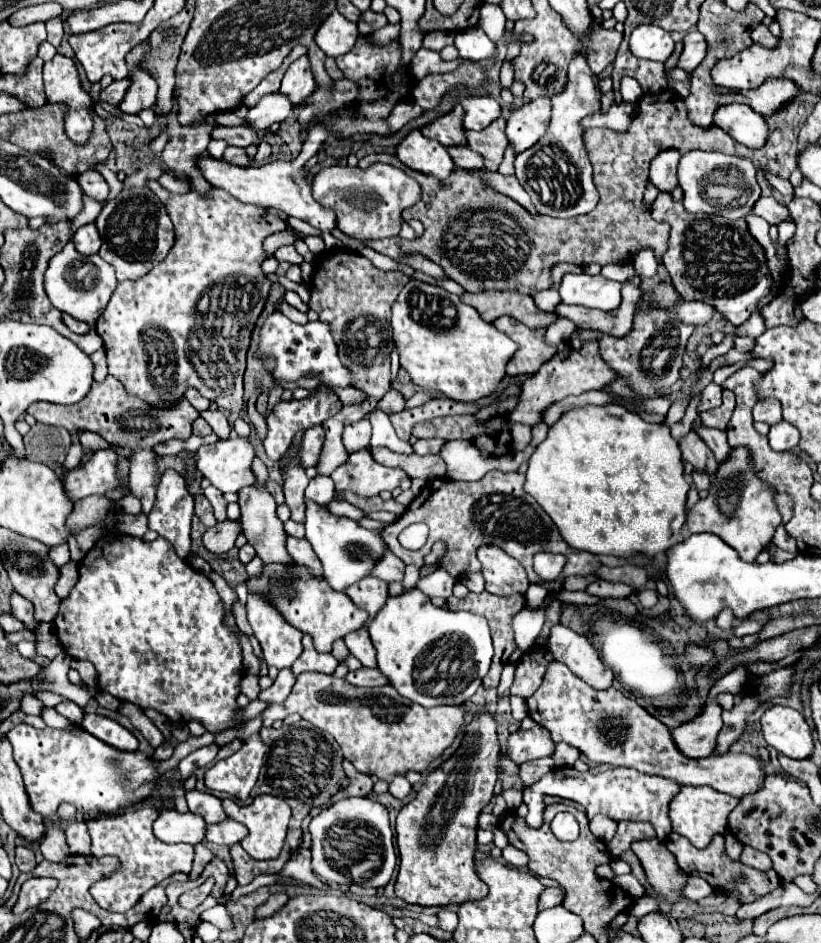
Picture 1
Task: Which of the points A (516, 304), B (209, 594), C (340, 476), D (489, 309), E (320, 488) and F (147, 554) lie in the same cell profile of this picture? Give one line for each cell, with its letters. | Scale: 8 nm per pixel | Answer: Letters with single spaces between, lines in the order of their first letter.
A D
B F
C
E

